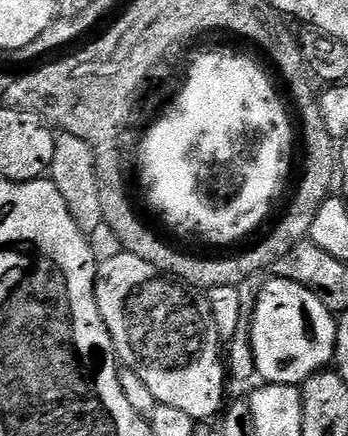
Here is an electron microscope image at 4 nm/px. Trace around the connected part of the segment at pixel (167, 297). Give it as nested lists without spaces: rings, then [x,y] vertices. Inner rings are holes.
[[[121,252],[114,256],[114,260],[99,263],[96,271],[96,303],[112,337],[117,359],[127,369],[138,372],[146,388],[154,392],[159,405],[178,408],[186,412],[186,416],[197,420],[221,413],[226,402],[226,354],[222,349],[222,339],[218,336],[218,324],[214,324],[214,316],[210,312],[207,293],[161,274],[154,264],[146,264],[146,260],[138,256]]]

